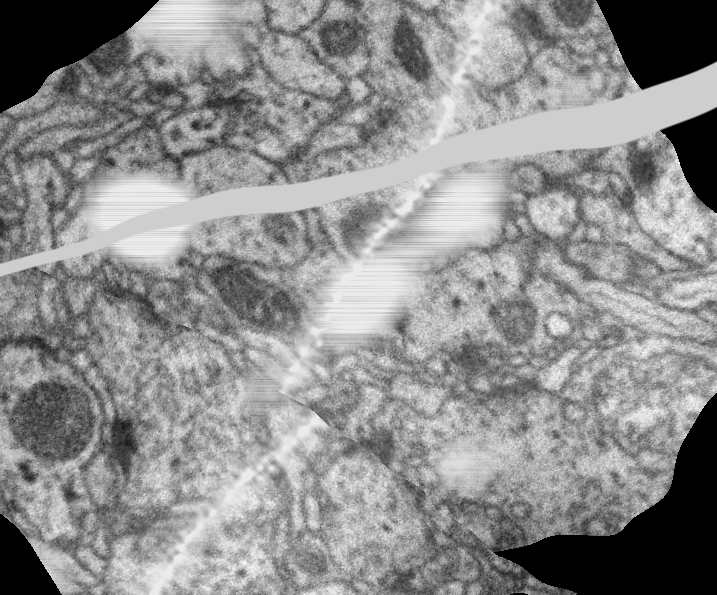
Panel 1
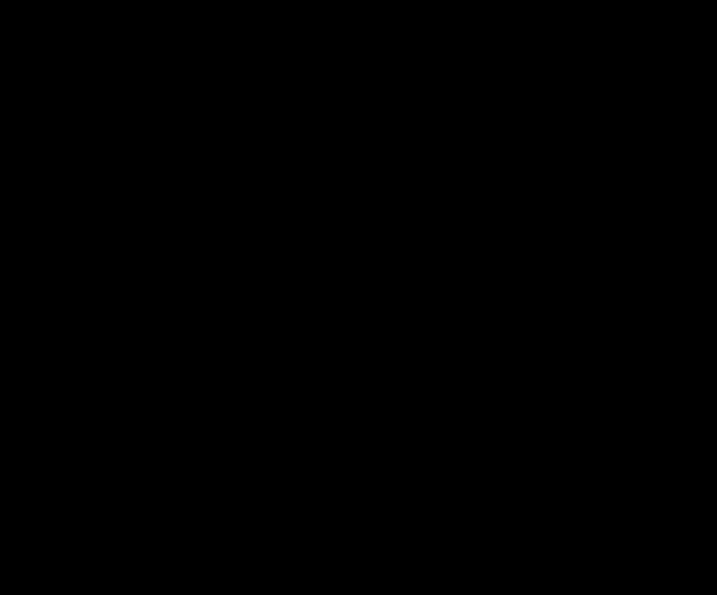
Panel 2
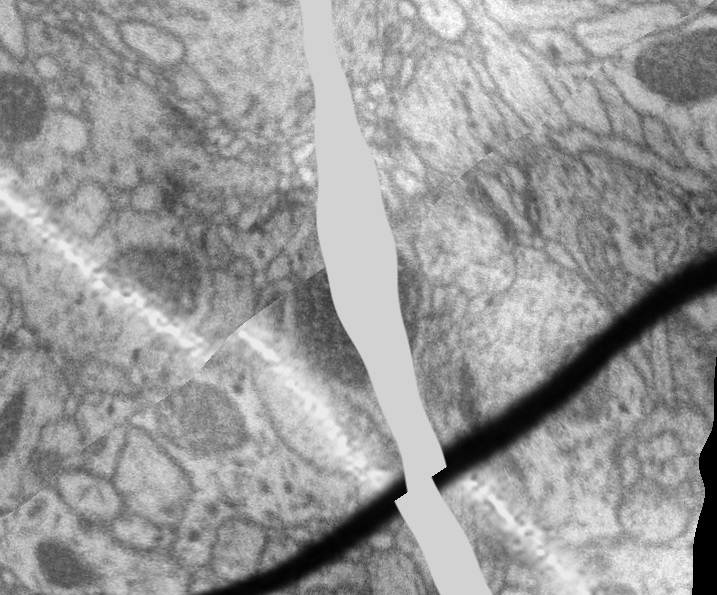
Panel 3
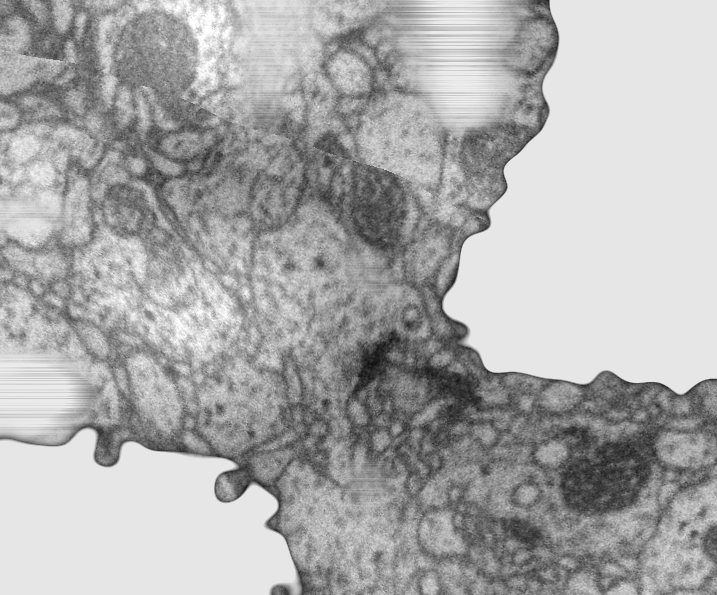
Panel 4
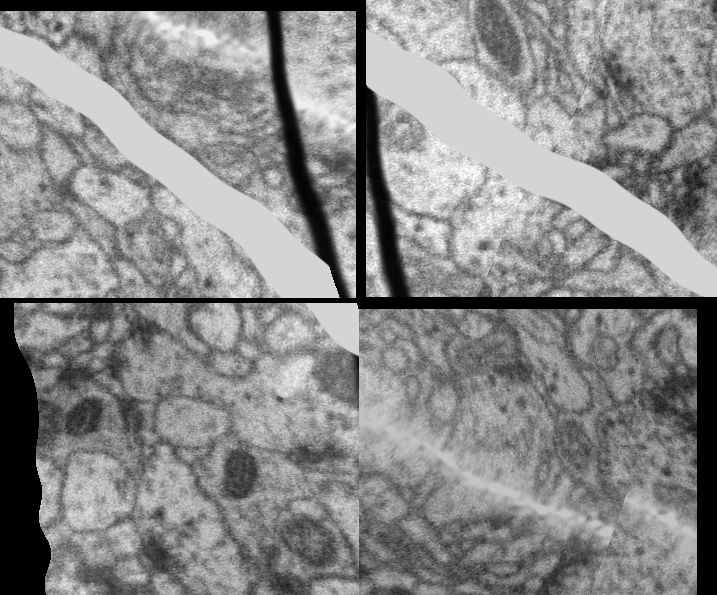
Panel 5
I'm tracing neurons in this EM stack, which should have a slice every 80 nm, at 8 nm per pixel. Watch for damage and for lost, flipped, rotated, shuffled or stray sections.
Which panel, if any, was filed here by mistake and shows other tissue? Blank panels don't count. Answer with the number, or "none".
none

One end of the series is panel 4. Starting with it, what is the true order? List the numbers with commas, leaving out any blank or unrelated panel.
4, 3, 1, 5

